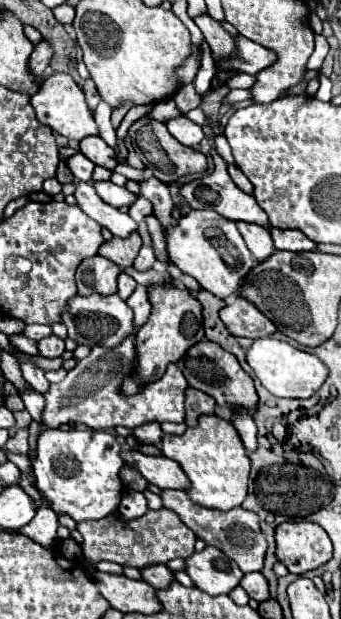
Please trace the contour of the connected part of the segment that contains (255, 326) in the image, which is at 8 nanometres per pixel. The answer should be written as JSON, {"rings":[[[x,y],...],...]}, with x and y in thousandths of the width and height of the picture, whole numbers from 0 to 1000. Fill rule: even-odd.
{"rings":[[[689,480],[677,489],[666,489],[642,502],[642,512],[672,532],[672,538],[689,544],[760,548],[760,544],[789,544],[812,535],[806,525],[777,509],[765,509],[748,496],[736,496],[730,486],[707,480]]]}

